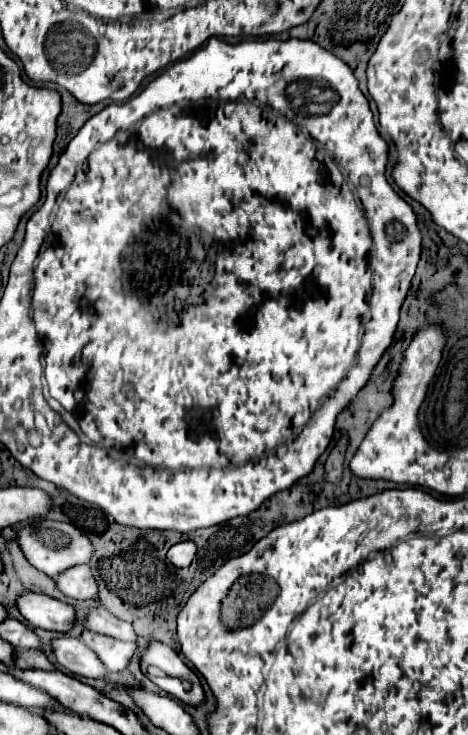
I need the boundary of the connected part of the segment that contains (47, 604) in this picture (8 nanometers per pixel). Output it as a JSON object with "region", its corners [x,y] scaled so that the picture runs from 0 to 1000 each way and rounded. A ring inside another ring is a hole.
{"region":[[[47,807],[34,815],[34,826],[68,853],[141,861],[158,848],[154,823],[141,823],[90,807]]]}

